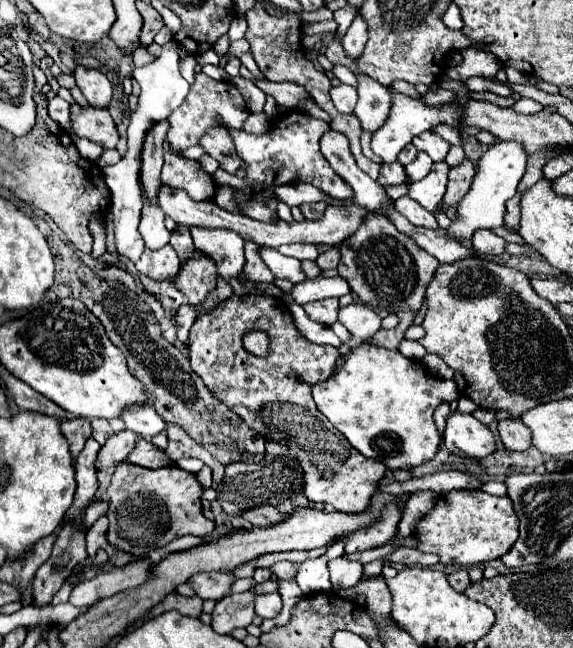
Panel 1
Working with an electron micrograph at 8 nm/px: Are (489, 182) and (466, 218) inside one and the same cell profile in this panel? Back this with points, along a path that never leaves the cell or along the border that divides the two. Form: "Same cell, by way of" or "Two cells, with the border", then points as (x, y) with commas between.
Same cell, by way of (485, 203)

